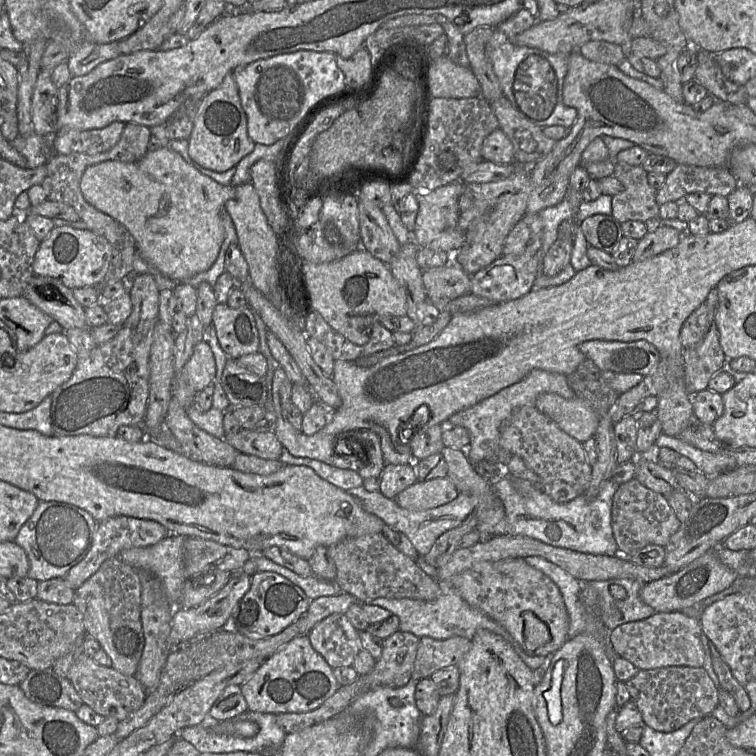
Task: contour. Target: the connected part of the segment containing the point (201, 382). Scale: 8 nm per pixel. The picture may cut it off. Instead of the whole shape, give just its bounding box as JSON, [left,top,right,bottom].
[181,341,216,392]

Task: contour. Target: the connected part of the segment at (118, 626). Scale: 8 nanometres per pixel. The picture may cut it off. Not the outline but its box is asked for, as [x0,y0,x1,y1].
[72,556,145,676]

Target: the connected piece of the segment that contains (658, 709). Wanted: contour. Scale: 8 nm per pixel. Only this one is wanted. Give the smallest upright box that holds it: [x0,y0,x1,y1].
[625,666,718,732]

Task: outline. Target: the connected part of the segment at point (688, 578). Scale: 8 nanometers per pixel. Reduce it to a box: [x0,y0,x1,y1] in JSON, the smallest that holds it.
[640,551,740,613]

